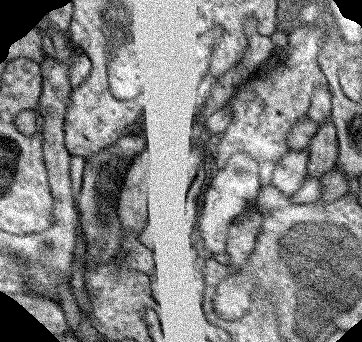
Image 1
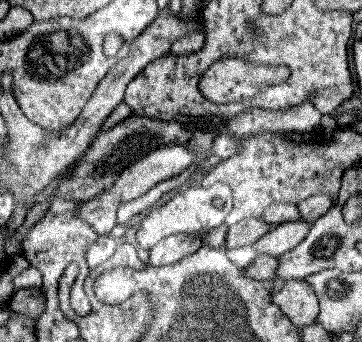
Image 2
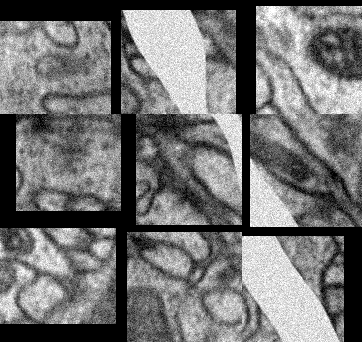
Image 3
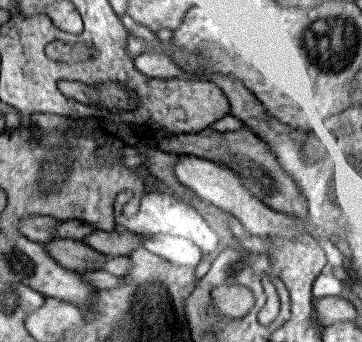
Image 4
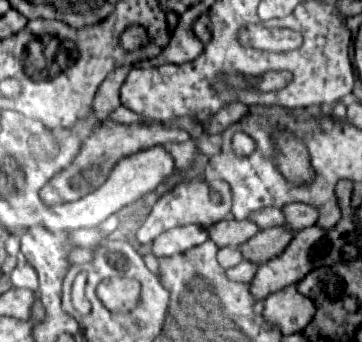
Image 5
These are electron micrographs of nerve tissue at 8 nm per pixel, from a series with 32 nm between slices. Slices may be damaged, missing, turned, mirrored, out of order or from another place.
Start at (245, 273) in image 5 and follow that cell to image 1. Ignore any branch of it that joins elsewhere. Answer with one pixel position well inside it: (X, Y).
(336, 184)

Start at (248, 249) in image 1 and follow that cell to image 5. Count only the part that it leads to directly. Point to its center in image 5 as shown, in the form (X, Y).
(176, 241)

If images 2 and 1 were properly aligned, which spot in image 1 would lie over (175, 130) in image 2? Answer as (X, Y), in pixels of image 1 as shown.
(128, 144)

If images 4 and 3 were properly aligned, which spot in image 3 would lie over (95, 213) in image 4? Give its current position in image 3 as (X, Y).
(111, 191)

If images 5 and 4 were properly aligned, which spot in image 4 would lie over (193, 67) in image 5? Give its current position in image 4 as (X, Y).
(147, 83)

